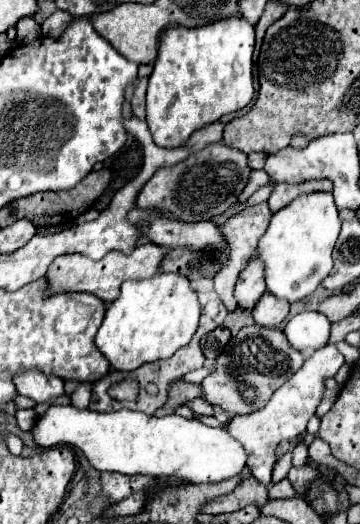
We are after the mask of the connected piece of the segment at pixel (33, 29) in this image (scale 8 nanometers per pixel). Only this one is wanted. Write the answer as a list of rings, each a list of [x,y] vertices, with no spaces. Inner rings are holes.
[[[23,18],[17,24],[17,42],[19,44],[31,44],[41,36],[41,26],[33,18]]]

